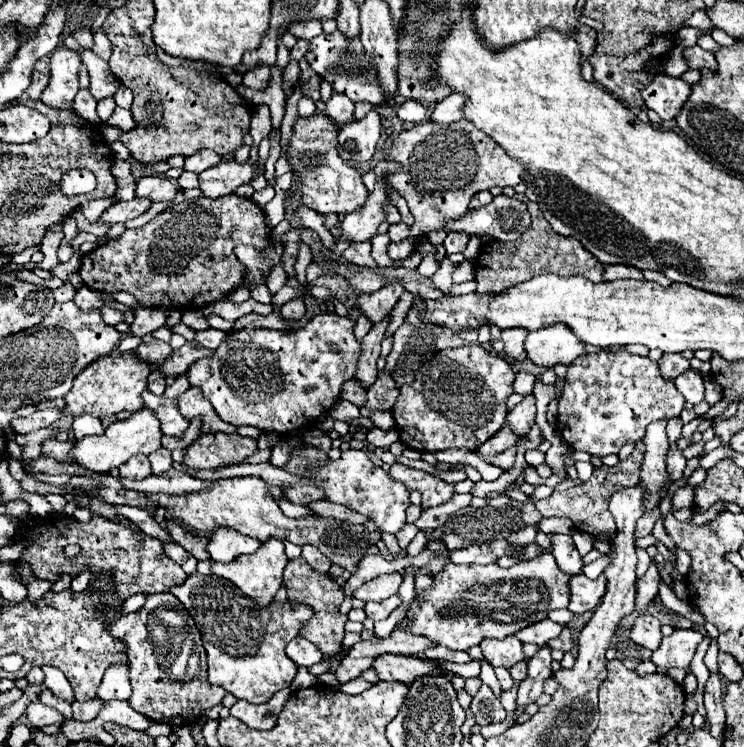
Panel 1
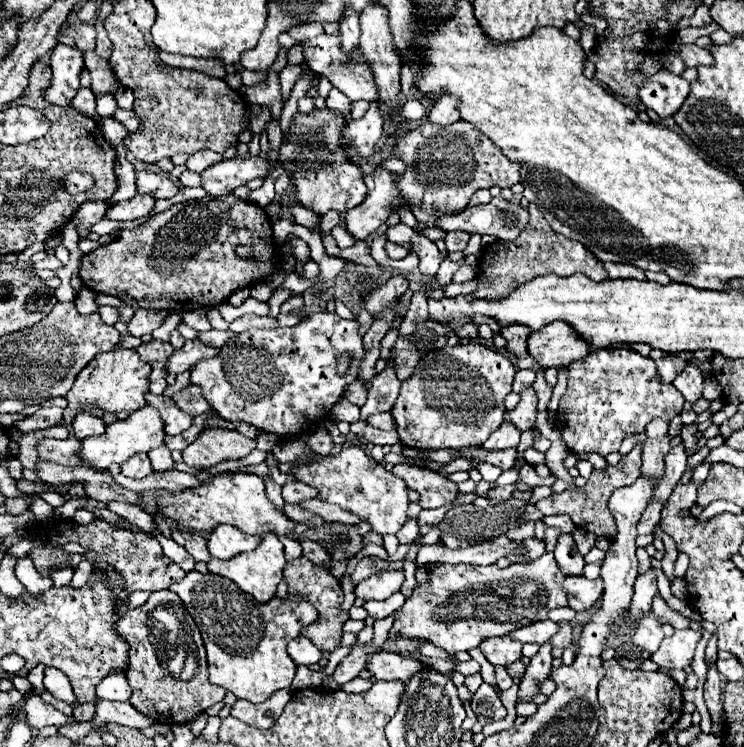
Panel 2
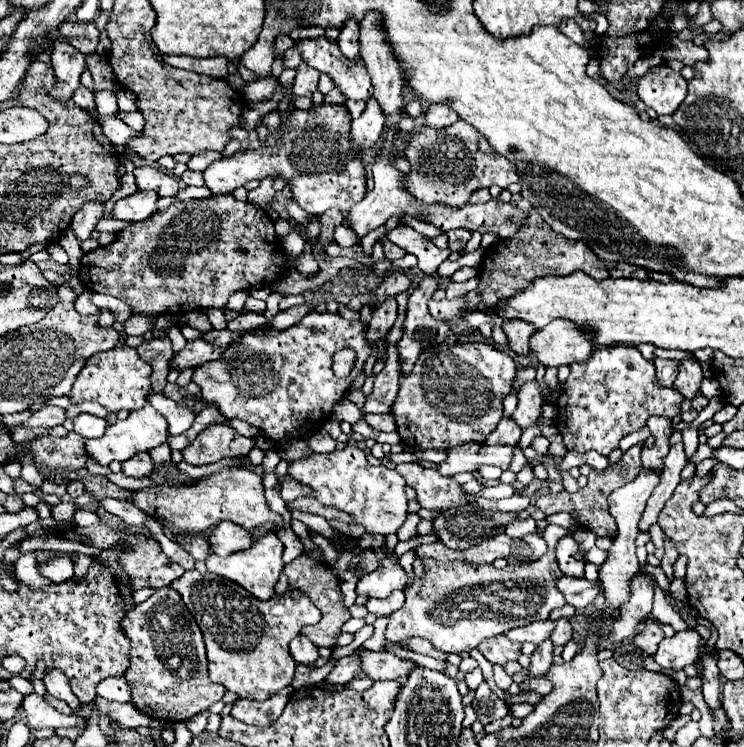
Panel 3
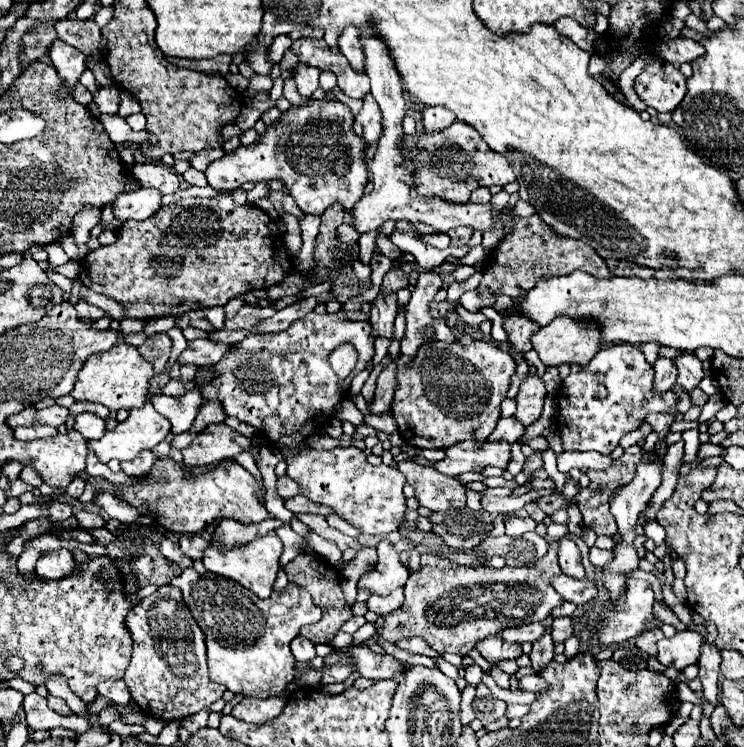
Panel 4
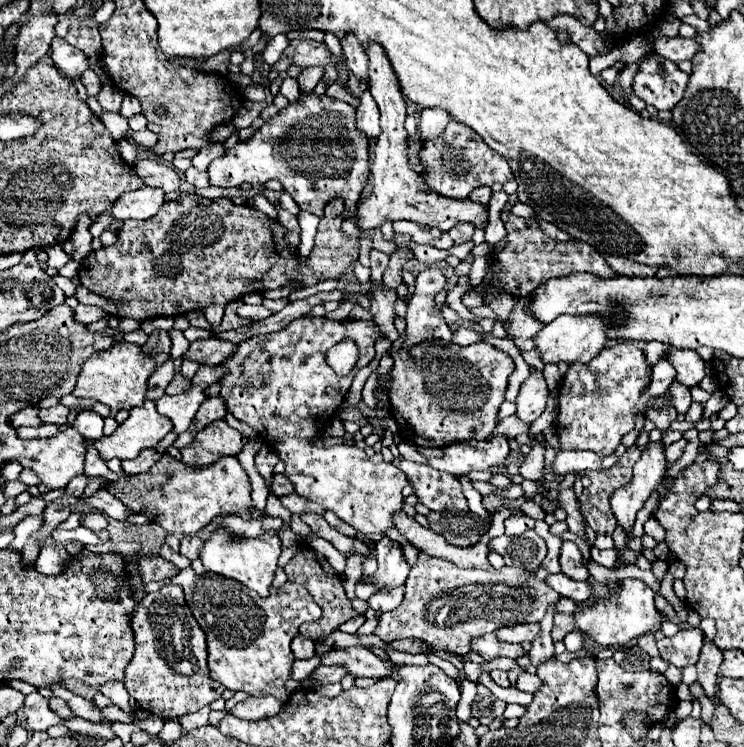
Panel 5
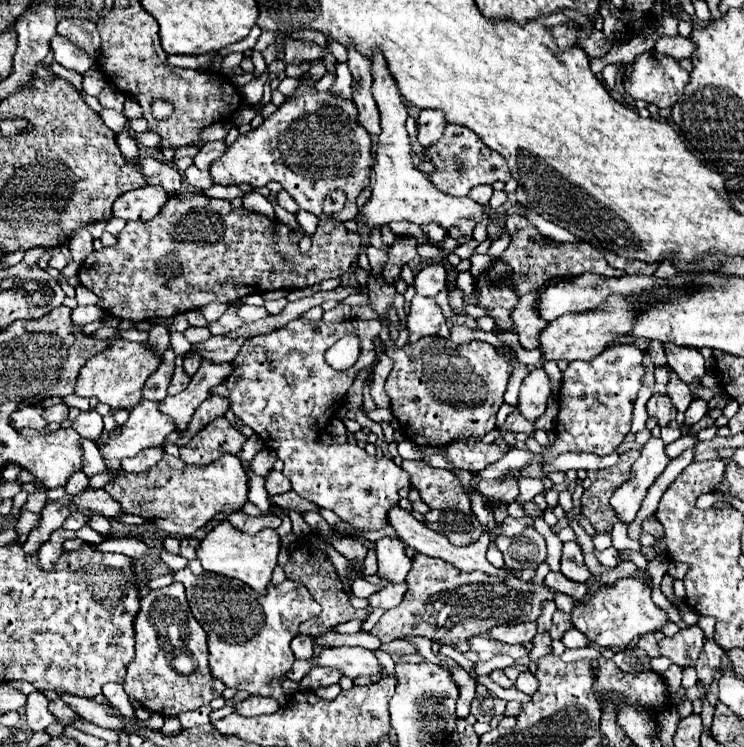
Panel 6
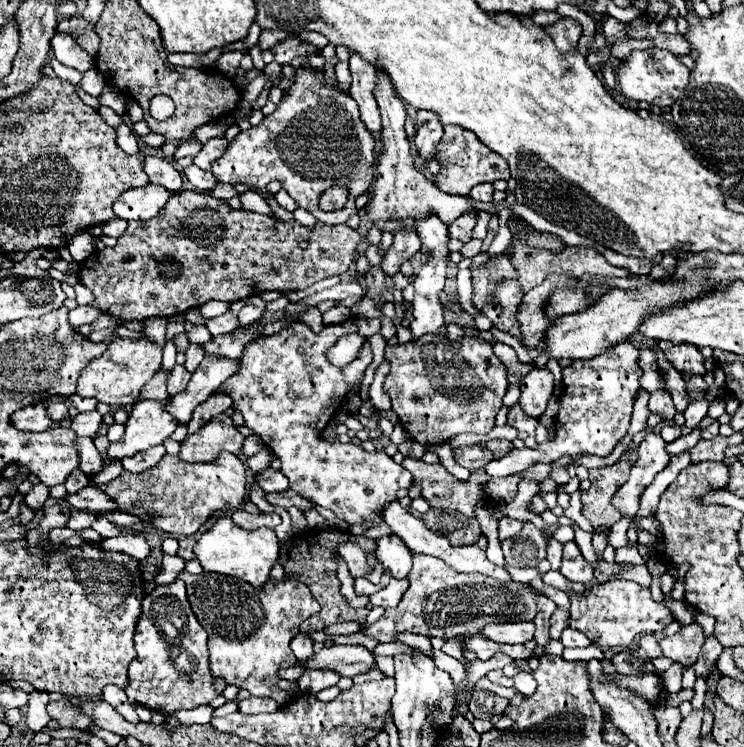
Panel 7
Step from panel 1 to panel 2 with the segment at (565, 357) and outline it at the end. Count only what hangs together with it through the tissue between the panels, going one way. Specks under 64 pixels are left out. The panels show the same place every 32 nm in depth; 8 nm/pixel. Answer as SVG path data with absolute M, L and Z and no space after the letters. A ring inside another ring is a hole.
M556 320L528 336L528 352L542 368L558 368L584 360L590 354L590 344L586 344L568 322Z

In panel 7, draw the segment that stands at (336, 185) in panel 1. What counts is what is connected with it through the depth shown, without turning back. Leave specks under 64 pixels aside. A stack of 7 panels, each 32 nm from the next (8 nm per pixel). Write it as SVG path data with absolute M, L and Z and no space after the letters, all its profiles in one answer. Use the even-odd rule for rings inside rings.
M298 66L290 78L292 86L284 92L280 104L258 126L240 132L226 148L224 156L212 164L212 174L224 184L246 184L262 190L270 180L280 180L284 190L300 208L312 212L318 222L340 224L354 212L354 200L368 192L374 182L376 140L360 118L356 100L338 88L338 82L326 84L326 72L312 66ZM332 184L346 184L348 204L340 212L320 212L318 196Z

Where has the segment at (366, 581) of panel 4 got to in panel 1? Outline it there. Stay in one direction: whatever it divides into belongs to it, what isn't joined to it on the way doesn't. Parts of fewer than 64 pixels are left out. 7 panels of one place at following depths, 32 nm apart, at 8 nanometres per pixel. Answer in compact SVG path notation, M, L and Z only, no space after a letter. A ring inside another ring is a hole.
M394 572L394 574L382 574L382 576L376 576L368 582L364 582L360 588L354 590L354 598L360 598L364 602L382 602L386 598L390 598L392 594L398 592L402 584L402 574L400 572Z

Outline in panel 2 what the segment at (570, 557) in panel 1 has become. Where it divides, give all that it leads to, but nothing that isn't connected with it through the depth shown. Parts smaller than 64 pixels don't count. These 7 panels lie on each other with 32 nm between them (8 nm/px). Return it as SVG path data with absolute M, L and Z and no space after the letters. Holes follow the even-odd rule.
M562 534L558 538L556 550L554 550L556 562L562 570L562 574L566 576L582 576L582 568L584 568L584 558L576 548L576 542L570 534Z

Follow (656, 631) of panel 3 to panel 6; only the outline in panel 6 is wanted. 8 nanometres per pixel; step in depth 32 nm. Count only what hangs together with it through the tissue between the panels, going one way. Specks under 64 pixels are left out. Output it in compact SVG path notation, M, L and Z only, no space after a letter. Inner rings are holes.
M653 633L642 636L637 646L645 650L650 658L661 656L658 646L658 636L654 636Z

